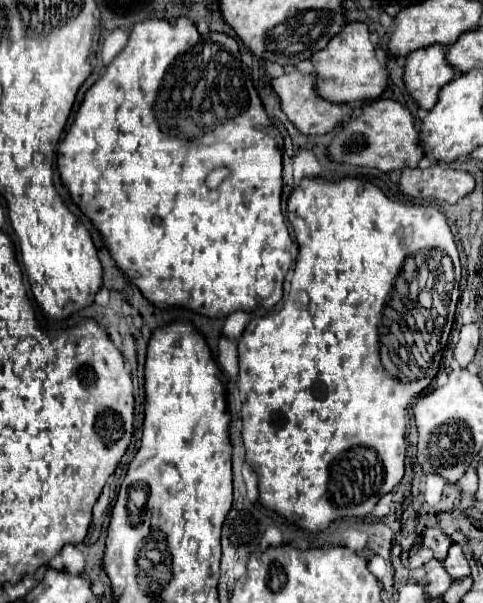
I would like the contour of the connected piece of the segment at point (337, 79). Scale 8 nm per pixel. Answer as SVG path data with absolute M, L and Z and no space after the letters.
M362 22L346 24L324 50L312 54L316 92L328 102L346 104L356 100L376 100L386 88L386 70L374 56L374 44L370 42L368 26Z

